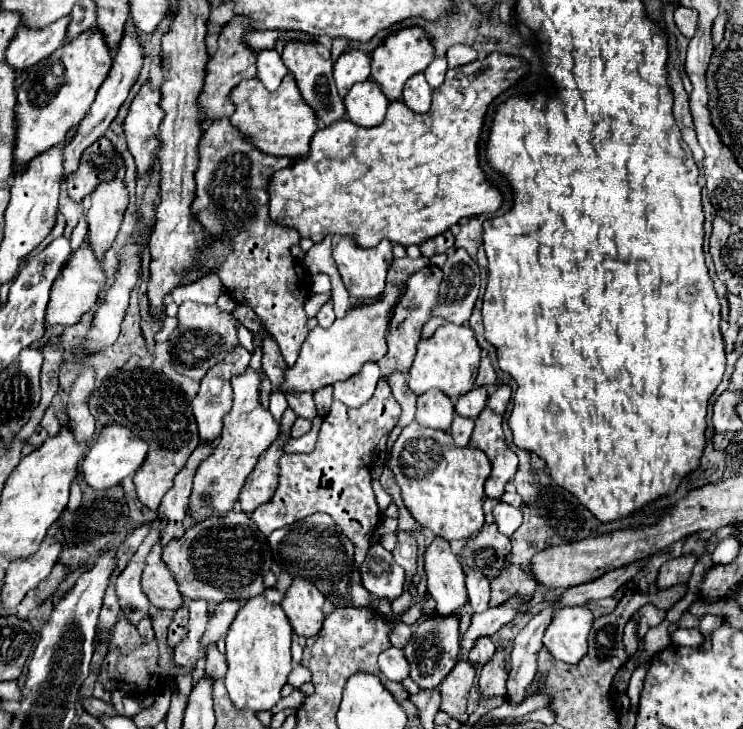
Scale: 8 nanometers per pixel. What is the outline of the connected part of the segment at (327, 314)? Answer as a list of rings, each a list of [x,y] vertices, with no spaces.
[[[328,300],[322,308],[320,308],[320,312],[318,312],[318,324],[322,326],[322,328],[328,328],[334,320],[336,320],[336,316],[334,316],[334,304],[332,304],[332,300]]]

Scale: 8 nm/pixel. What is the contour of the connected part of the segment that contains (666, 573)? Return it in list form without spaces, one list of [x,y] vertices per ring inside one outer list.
[[[686,554],[686,556],[680,556],[680,558],[668,560],[660,568],[658,588],[664,590],[664,588],[670,588],[670,586],[686,582],[690,578],[690,574],[692,574],[694,564],[696,564],[696,556],[694,554]]]

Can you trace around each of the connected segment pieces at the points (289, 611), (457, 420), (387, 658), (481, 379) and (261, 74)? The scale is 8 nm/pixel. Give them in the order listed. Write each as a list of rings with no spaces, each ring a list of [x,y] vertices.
[[[302,576],[292,580],[282,600],[282,608],[296,634],[308,638],[320,632],[324,622],[324,600],[324,594],[310,580],[304,580]]]
[[[454,416],[454,422],[452,422],[452,428],[450,428],[450,434],[454,436],[454,442],[464,448],[468,446],[470,442],[470,434],[472,434],[472,428],[474,428],[474,420],[472,418],[464,418],[464,416]]]
[[[390,646],[388,650],[384,650],[384,652],[380,654],[378,664],[380,664],[382,674],[384,674],[388,680],[402,682],[402,680],[410,674],[410,666],[408,666],[402,650],[400,650],[400,648],[394,648],[394,646]]]
[[[482,358],[480,368],[478,368],[478,376],[476,376],[476,384],[478,386],[492,386],[492,384],[496,384],[496,372],[494,372],[494,366],[492,366],[490,358]]]
[[[262,50],[258,54],[258,78],[268,90],[276,90],[282,82],[282,76],[286,74],[286,68],[282,64],[282,58],[276,50]]]

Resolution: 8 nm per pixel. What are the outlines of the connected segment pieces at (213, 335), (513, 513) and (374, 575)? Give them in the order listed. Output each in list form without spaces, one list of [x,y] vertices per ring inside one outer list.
[[[184,302],[178,310],[178,328],[170,336],[170,356],[176,372],[200,382],[202,376],[224,360],[228,350],[238,344],[234,316],[220,312],[216,306],[204,306],[198,302]]]
[[[502,500],[494,506],[492,514],[494,514],[494,522],[496,522],[498,530],[506,536],[512,536],[516,532],[516,528],[522,524],[522,512]]]
[[[374,544],[360,568],[364,588],[380,598],[394,602],[404,592],[404,568],[394,562],[394,556],[380,544]]]

